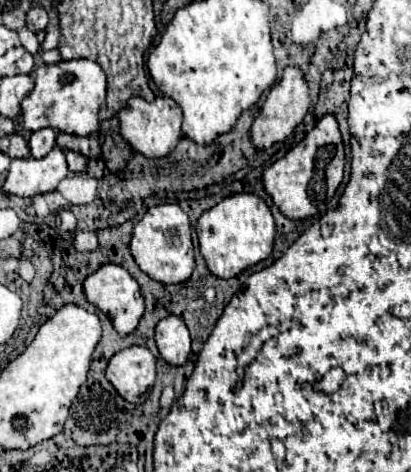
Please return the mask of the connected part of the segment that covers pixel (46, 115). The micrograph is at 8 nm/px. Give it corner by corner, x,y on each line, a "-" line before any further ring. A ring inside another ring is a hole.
61,60
57,64
43,64
37,68
35,88
21,102
23,126
31,132
41,128
55,128
75,136
93,134
99,128
99,108
105,102
105,90
107,78
97,62

